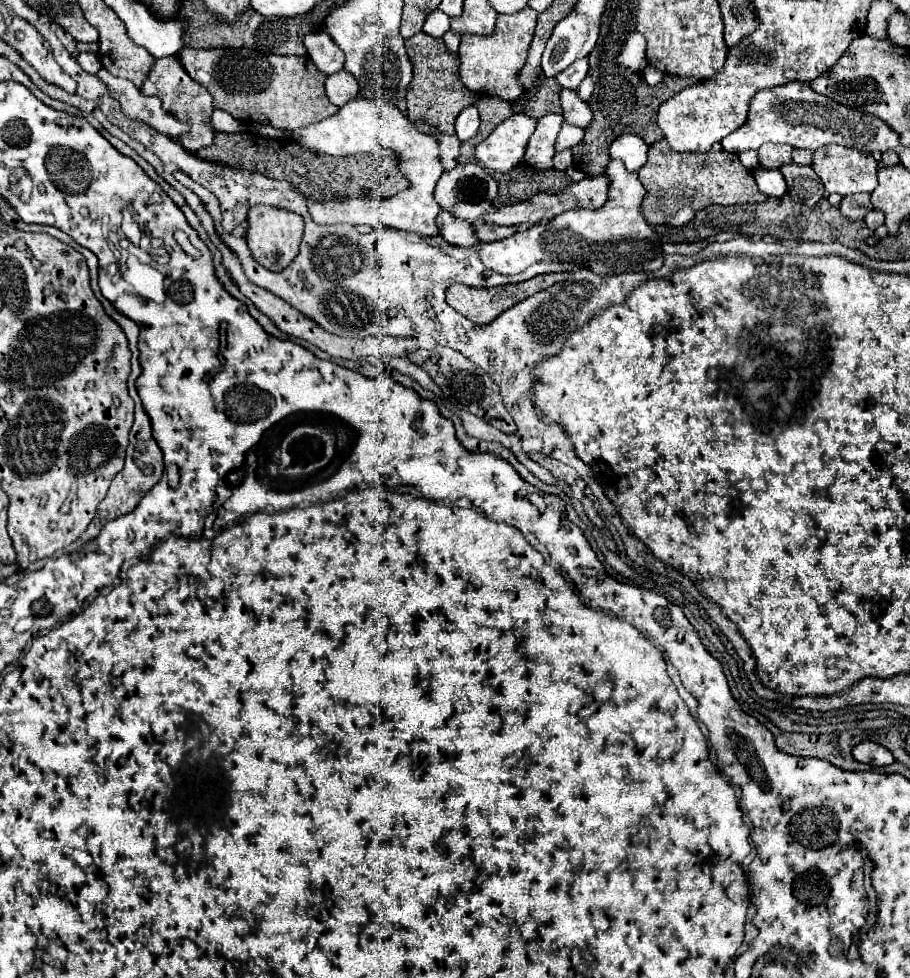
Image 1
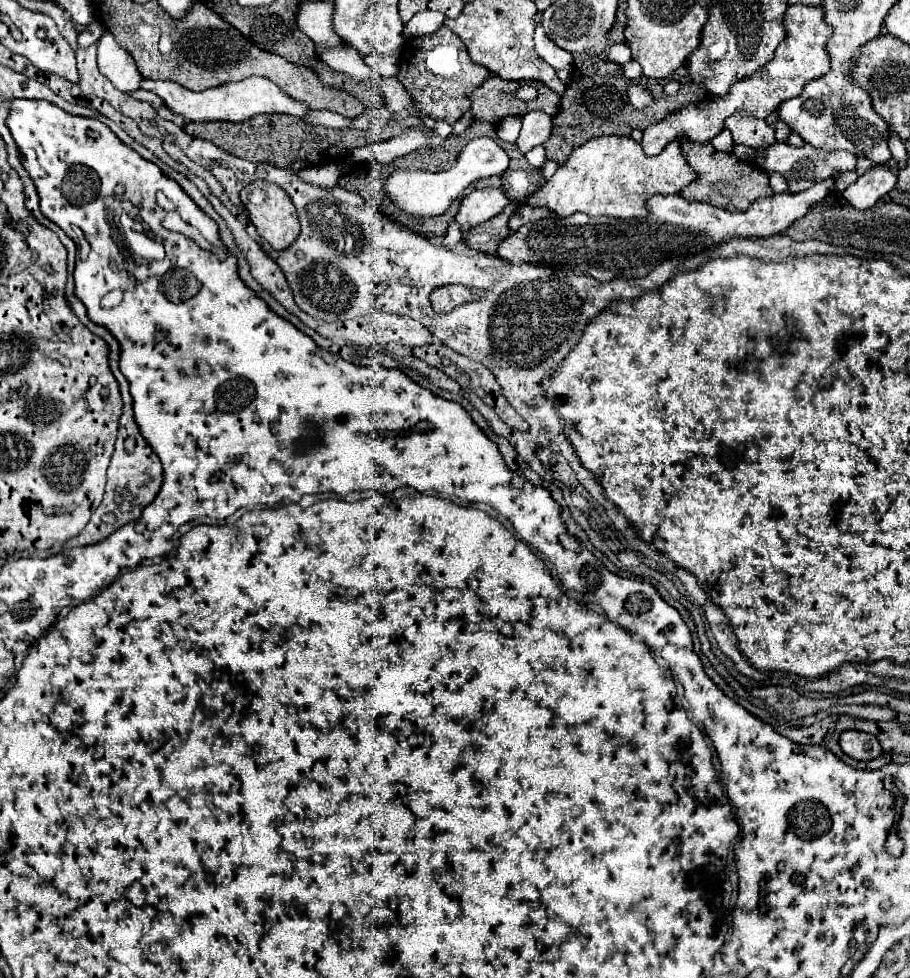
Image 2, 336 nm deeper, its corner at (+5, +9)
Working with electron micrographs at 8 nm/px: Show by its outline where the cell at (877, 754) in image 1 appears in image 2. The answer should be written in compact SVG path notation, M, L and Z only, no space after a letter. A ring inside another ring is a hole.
M861 731L843 733L839 743L841 743L841 749L845 755L859 759L859 761L869 761L869 759L875 759L883 753L877 737L873 737L869 733L861 733Z

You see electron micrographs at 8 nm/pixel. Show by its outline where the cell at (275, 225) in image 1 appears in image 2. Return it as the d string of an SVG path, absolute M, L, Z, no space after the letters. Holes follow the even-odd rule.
M255 181L243 187L239 195L249 213L249 221L275 251L287 249L299 237L295 205L279 185ZM251 193L263 193L265 197L261 203L253 203Z

